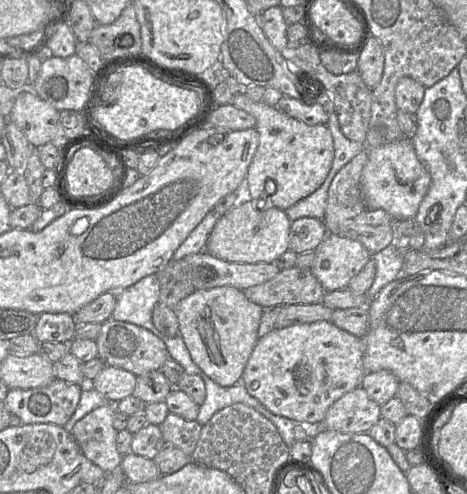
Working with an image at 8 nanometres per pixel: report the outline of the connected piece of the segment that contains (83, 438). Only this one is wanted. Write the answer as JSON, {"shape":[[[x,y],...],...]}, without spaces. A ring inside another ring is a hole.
{"shape":[[[109,403],[82,417],[71,431],[84,456],[106,474],[117,469],[122,461],[116,447],[118,431],[113,427],[116,404]]]}

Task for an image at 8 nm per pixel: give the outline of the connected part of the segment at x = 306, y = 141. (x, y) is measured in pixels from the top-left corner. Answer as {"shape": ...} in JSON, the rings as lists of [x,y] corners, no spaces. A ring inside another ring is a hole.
{"shape":[[[242,91],[234,95],[232,104],[256,119],[259,144],[248,168],[246,183],[251,200],[258,201],[258,210],[272,207],[286,210],[322,185],[334,159],[333,139],[326,124],[308,125],[263,101],[252,101]]]}

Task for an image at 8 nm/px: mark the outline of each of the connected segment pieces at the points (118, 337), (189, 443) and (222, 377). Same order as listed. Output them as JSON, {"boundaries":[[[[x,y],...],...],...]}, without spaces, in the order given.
{"boundaries":[[[[111,318],[102,323],[95,342],[98,347],[98,357],[105,365],[124,369],[136,376],[159,370],[162,364],[170,357],[166,344],[149,330]]],[[[169,412],[159,428],[166,445],[174,446],[192,456],[202,429],[196,420],[188,421]]],[[[232,286],[195,290],[174,308],[181,337],[193,362],[216,384],[231,387],[241,382],[242,374],[258,340],[258,328],[264,308],[246,298],[243,291]]]]}

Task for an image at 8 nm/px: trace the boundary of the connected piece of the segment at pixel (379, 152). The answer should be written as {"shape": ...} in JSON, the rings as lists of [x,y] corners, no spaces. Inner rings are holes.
{"shape":[[[410,139],[386,144],[368,152],[368,160],[362,170],[361,191],[367,209],[382,209],[394,220],[414,219],[419,205],[426,195],[431,177],[418,159]]]}

